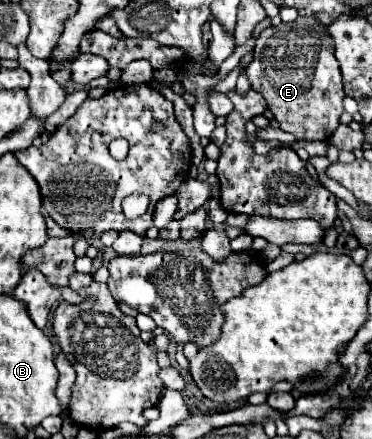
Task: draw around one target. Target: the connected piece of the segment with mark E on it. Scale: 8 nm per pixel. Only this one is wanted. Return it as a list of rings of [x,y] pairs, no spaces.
[[[300,16],[296,22],[278,24],[266,28],[254,46],[254,60],[244,70],[254,92],[262,94],[272,114],[276,114],[278,124],[284,132],[296,136],[296,140],[326,140],[338,128],[338,118],[344,112],[344,88],[338,60],[334,58],[334,42],[326,26],[322,26],[314,16]]]

